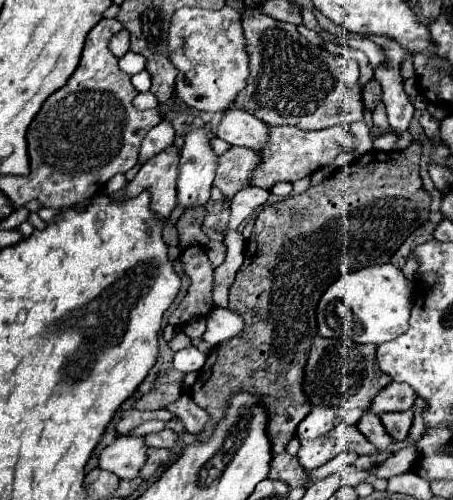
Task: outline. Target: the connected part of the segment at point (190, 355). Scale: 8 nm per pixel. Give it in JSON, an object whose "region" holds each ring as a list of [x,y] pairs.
{"region":[[[194,345],[186,347],[182,351],[174,353],[174,367],[182,373],[190,373],[190,371],[200,371],[206,363],[206,355],[200,353]]]}

